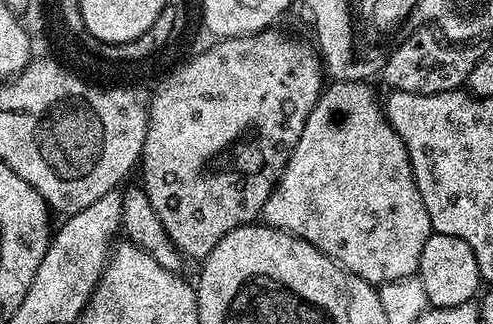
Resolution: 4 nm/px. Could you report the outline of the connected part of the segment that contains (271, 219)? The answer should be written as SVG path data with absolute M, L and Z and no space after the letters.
M334 80L333 86L322 92L311 115L307 115L303 135L299 135L281 180L261 208L261 217L264 224L311 243L311 247L323 251L323 255L359 275L359 279L380 287L387 281L416 274L423 243L427 243L433 228L411 171L407 147L385 118L376 91L365 81L349 80Z

